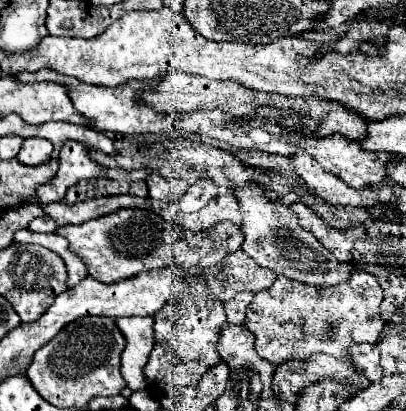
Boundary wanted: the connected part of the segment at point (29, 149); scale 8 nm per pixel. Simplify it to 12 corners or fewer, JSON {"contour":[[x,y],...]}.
{"contour":[[25,139],[17,161],[35,167],[49,161],[47,139]]}

